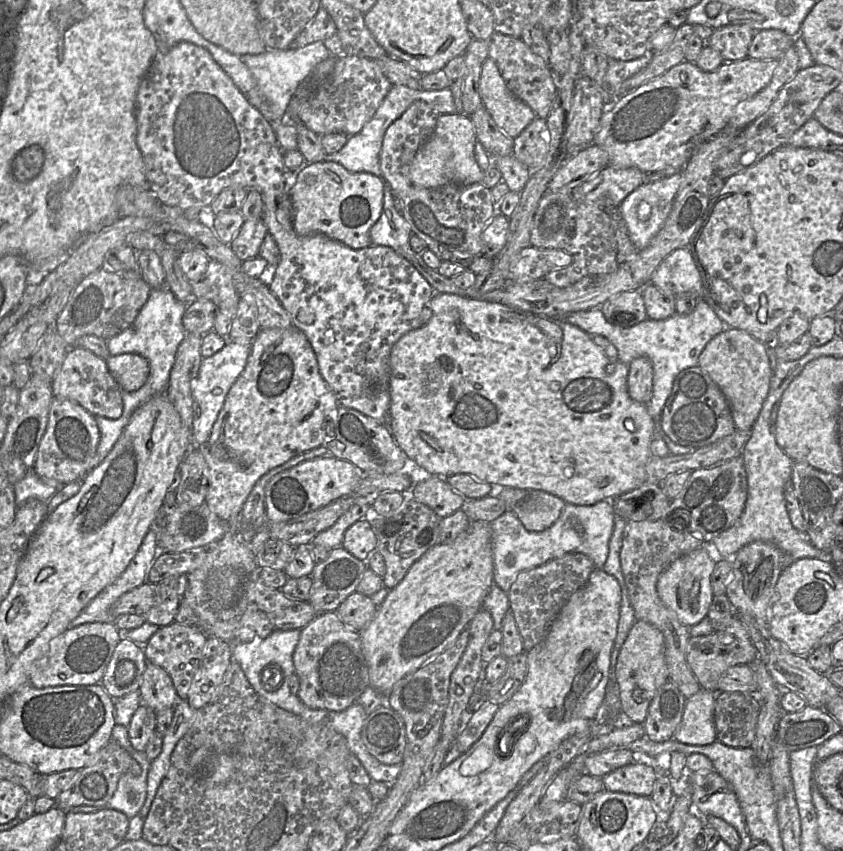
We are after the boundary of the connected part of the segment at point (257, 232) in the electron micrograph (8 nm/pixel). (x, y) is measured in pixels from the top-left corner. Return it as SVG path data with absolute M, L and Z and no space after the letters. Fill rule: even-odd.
M262 217L245 220L230 242L230 248L241 261L255 258L267 233Z

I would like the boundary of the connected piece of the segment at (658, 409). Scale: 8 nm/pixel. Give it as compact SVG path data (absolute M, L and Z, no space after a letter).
M700 299L690 314L674 313L663 320L646 318L631 327L620 327L609 323L599 308L570 313L564 320L579 327L590 336L599 335L606 338L617 349L618 360L625 365L629 365L632 360L641 356L647 357L651 361L653 368L652 394L646 405L648 413L654 421L655 438L661 438L666 443L671 455L694 451L674 443L669 437L665 437L661 427L661 413L671 393L675 377L684 369L697 366L699 355L706 344L724 329L725 323L714 310Z

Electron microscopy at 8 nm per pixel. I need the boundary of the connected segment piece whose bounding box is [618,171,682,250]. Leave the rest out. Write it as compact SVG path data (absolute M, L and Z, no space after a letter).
M679 171L662 179L644 182L619 205L618 213L626 226L631 242L637 250L646 248L651 239L662 228L672 208L681 180L682 172Z

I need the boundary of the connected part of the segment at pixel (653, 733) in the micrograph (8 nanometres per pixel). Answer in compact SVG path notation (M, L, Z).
M668 679L656 692L643 722L645 735L654 742L673 738L680 725L687 698Z

